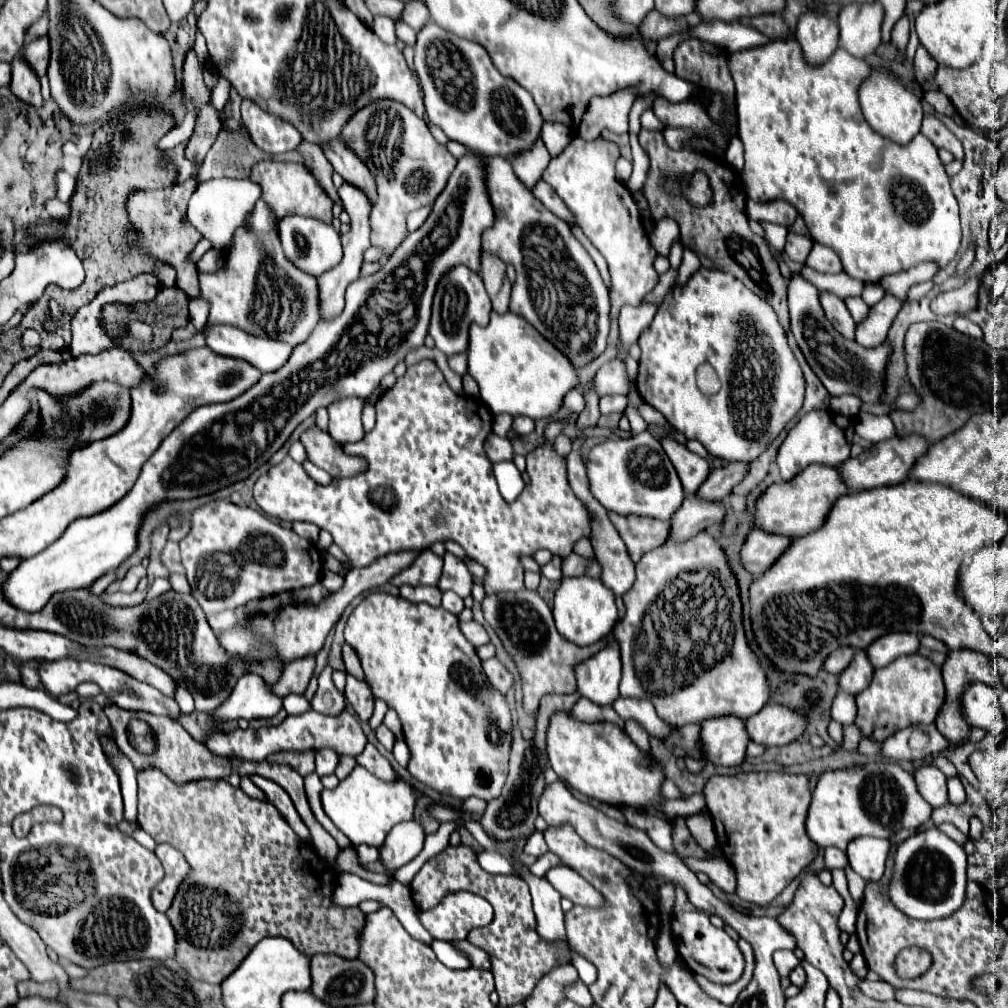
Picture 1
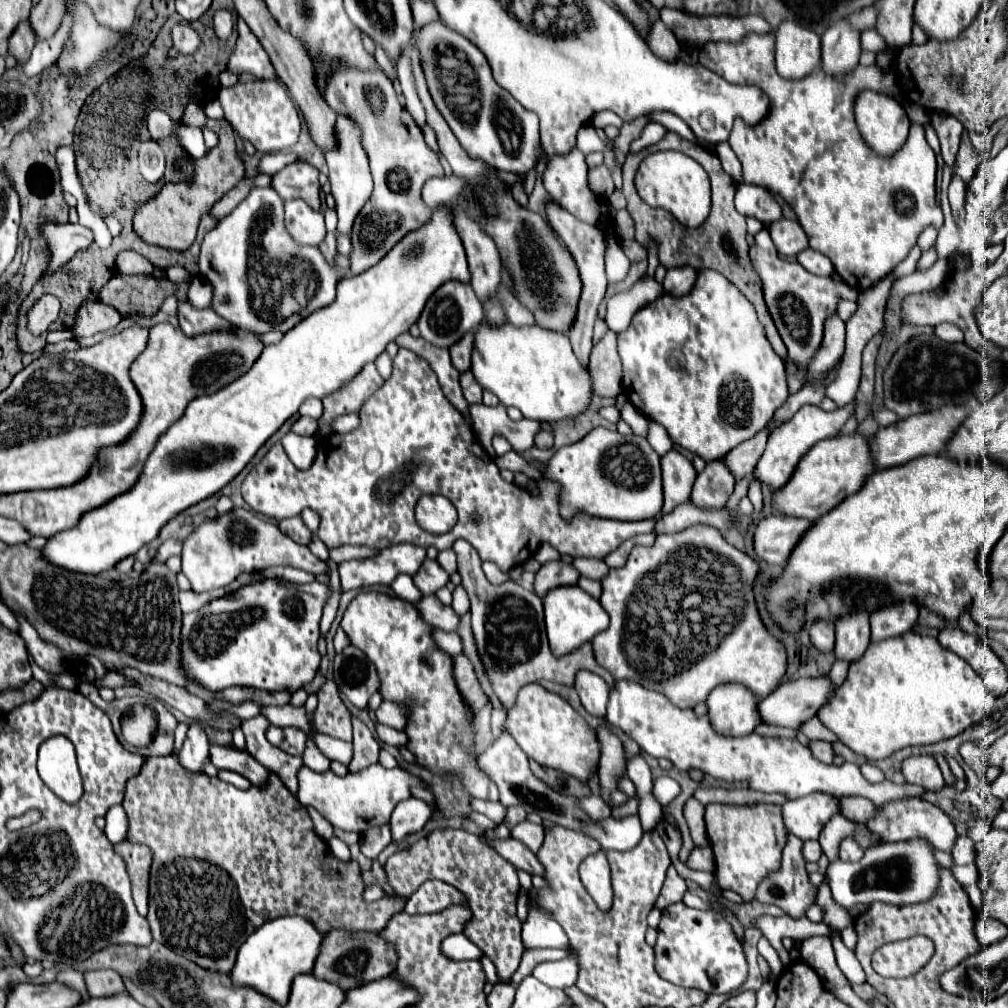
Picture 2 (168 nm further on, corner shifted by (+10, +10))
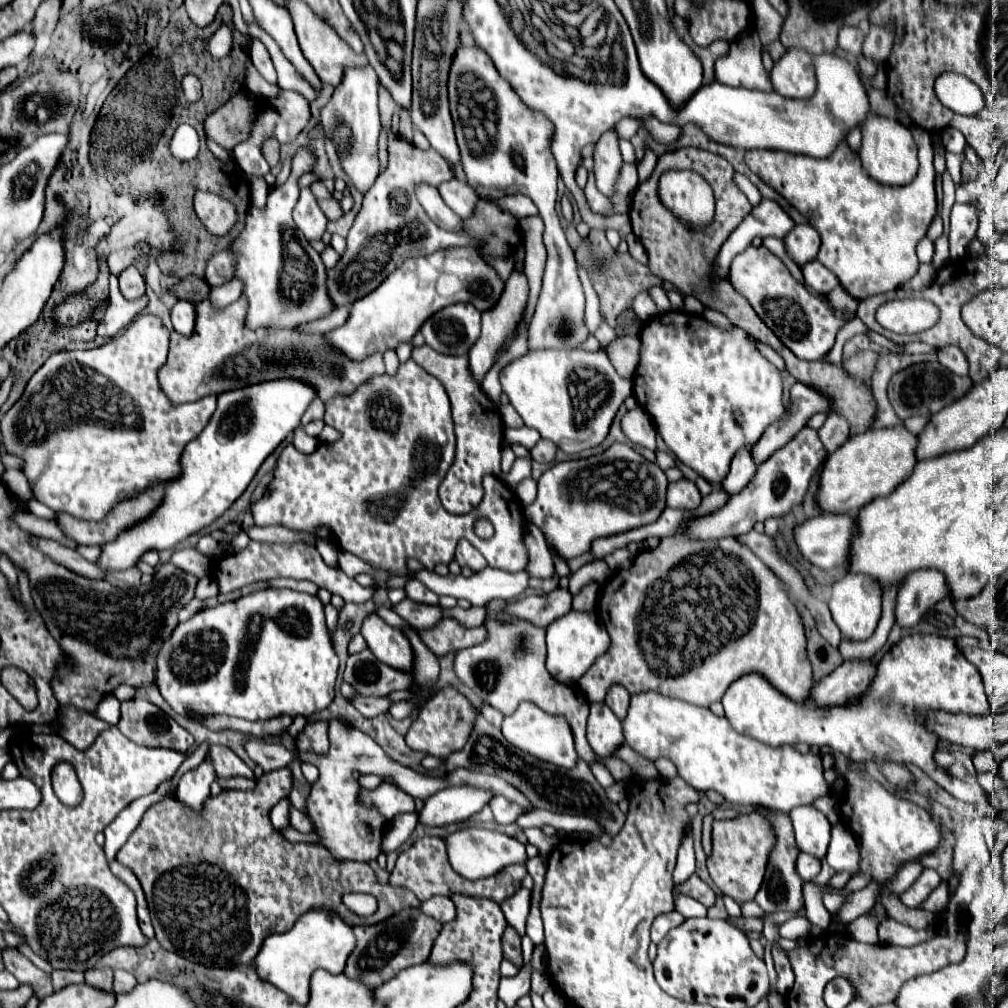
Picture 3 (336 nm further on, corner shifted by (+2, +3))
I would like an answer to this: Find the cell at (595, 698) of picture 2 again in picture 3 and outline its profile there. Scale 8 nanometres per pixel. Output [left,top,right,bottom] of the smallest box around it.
[588,701,622,757]

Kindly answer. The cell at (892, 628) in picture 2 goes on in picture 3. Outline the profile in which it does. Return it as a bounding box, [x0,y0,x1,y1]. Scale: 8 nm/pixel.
[896,571,946,627]

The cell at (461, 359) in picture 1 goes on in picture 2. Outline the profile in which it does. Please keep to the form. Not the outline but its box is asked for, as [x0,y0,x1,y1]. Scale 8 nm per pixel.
[450,332,474,372]

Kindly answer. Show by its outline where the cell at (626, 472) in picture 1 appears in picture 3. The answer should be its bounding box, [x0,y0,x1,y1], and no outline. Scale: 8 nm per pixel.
[524,443,666,559]

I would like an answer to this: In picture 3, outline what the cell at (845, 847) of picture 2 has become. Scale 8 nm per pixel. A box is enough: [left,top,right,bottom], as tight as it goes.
[826,825,860,873]

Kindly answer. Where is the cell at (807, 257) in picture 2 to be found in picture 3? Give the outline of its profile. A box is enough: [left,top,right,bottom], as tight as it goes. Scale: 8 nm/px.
[802,261,840,293]

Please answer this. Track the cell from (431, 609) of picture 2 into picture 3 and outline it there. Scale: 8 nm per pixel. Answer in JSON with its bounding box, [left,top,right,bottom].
[392,599,444,629]

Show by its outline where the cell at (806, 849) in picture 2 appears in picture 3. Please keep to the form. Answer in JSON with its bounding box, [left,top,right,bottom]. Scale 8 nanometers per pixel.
[796,853,820,881]

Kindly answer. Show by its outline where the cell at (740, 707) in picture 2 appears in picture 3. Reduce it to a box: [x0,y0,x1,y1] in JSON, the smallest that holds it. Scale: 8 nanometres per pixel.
[722,633,990,803]

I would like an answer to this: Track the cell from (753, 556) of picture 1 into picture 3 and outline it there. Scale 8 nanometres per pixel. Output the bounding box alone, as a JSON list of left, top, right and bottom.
[794,515,854,569]

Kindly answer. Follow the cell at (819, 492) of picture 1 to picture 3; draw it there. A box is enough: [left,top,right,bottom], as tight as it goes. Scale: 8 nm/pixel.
[816,425,916,513]

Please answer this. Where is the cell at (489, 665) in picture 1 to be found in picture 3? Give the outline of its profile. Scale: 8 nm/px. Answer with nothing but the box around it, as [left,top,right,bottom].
[406,687,478,759]

